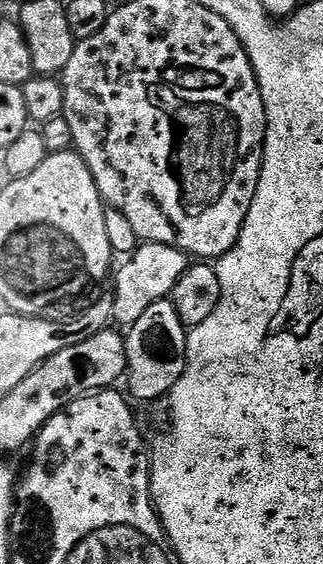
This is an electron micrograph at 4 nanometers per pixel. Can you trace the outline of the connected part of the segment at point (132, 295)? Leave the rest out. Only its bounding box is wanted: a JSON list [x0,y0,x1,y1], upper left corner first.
[112,243,188,326]

